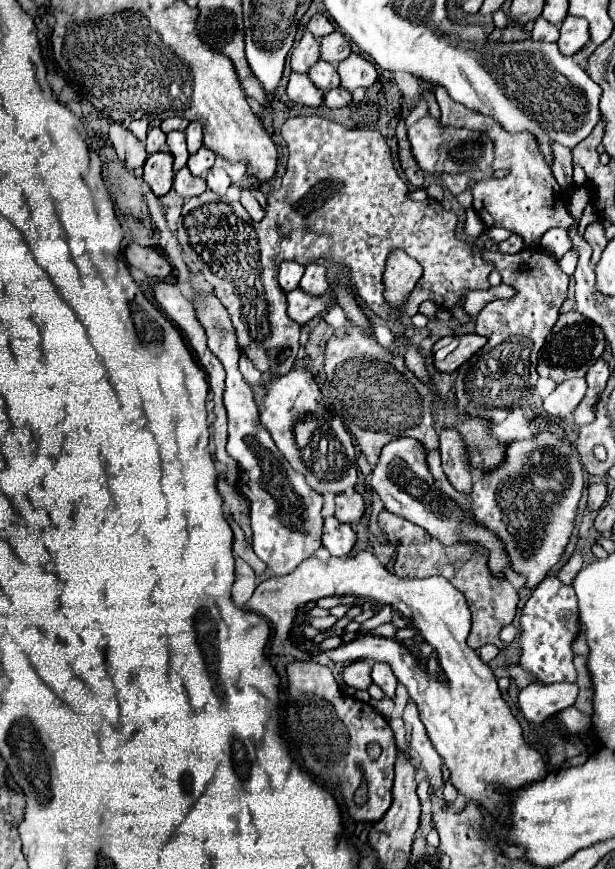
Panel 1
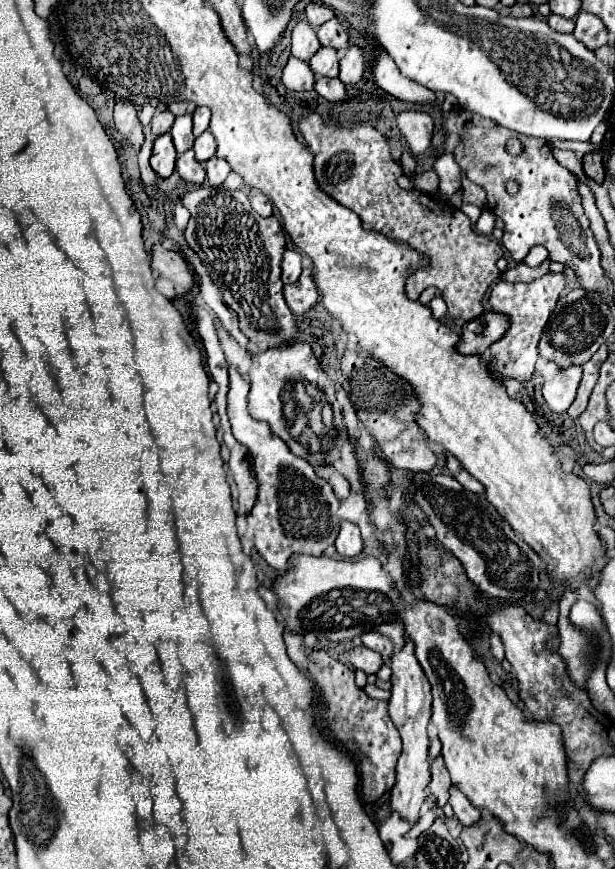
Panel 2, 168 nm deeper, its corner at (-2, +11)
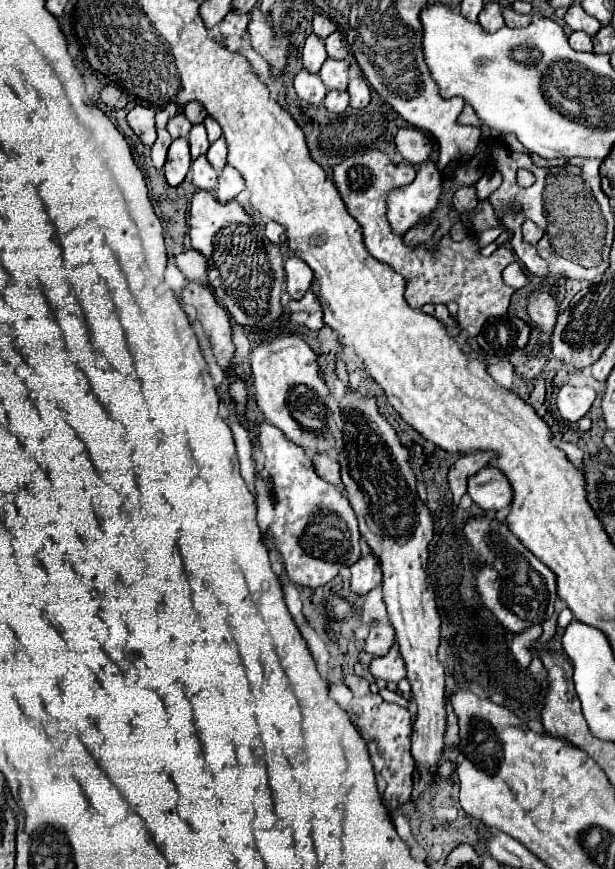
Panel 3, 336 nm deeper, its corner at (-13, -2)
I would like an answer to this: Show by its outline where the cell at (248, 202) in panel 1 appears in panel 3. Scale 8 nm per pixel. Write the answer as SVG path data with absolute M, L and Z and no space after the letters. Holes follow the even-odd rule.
M268 222L264 234L266 234L266 238L268 238L272 244L284 244L284 240L286 240L284 226L280 226L278 222Z

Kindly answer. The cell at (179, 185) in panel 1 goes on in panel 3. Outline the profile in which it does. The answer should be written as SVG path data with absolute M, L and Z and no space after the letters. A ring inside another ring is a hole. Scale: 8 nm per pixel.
M198 156L196 160L192 160L192 176L194 176L194 186L198 190L208 190L212 192L216 188L216 180L218 174L216 170L210 166L206 156Z

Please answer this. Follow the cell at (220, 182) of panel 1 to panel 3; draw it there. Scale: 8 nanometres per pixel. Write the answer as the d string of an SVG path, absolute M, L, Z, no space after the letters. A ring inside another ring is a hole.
M226 166L218 178L218 186L216 186L216 198L220 202L230 202L234 200L240 192L244 190L244 182L242 176L238 174L238 170L234 170L232 166Z

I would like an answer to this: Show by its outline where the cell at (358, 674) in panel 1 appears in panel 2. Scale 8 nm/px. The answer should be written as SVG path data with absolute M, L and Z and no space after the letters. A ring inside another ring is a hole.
M363 645L353 647L353 649L349 651L349 661L351 661L351 665L353 665L355 669L365 671L367 675L377 673L379 667L383 665L381 655L379 655L379 653L373 653L371 649L367 649L367 647L363 647Z

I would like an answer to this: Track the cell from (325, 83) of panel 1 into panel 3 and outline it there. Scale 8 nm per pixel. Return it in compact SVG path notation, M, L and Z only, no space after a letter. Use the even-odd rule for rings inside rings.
M328 58L322 64L320 78L328 90L346 90L348 88L348 62Z

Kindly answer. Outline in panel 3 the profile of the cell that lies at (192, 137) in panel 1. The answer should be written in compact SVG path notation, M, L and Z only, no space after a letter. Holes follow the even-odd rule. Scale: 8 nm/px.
M210 116L204 120L204 124L206 124L206 130L208 130L208 140L210 140L210 142L216 142L216 140L222 136L220 124L218 124L214 118L210 118Z

